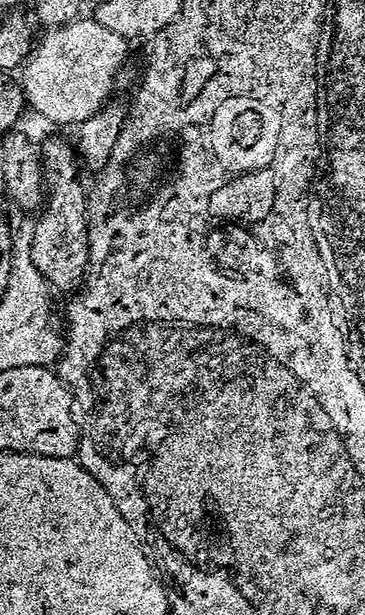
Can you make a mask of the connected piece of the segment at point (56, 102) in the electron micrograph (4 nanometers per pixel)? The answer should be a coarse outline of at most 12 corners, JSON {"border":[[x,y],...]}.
{"border":[[90,16],[43,32],[20,70],[49,123],[100,110],[129,41]]}

